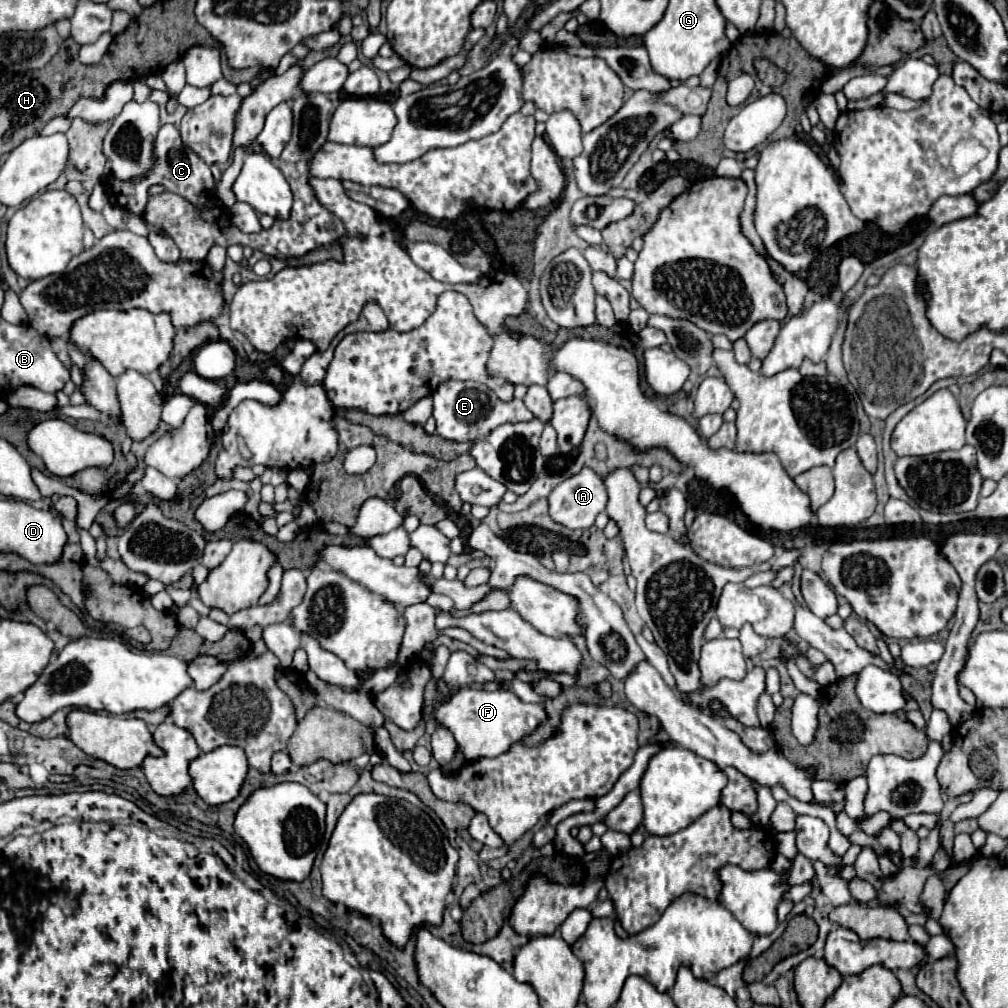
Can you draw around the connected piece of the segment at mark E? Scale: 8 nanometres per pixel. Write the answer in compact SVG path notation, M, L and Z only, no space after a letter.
M445 380L431 394L433 398L433 416L437 420L437 434L447 440L457 442L475 442L485 440L489 432L501 424L517 424L535 418L521 400L501 402L497 394L479 382L461 382L461 380Z

